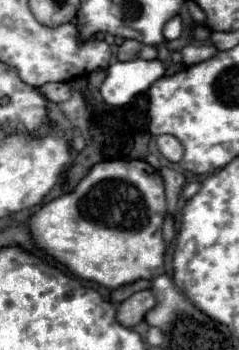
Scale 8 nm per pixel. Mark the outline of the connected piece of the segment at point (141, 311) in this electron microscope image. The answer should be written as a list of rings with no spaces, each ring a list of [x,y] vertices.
[[[151,289],[147,291],[139,291],[139,293],[133,293],[129,299],[125,299],[117,311],[117,321],[123,325],[123,327],[135,327],[139,325],[145,315],[155,307],[155,295]]]

